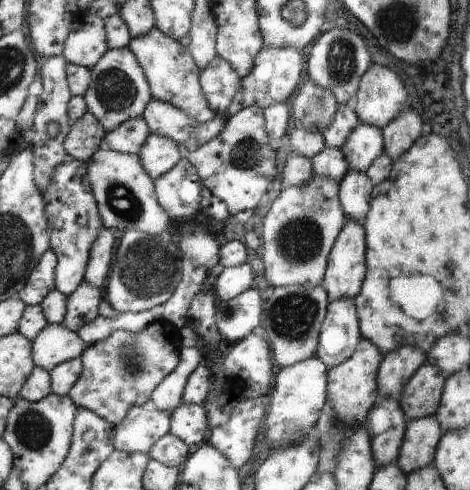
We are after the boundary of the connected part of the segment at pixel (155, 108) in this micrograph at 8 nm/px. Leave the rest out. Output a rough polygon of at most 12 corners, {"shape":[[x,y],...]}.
{"shape":[[153,99],[143,117],[152,133],[192,152],[217,137],[226,115],[199,123]]}

